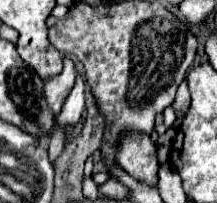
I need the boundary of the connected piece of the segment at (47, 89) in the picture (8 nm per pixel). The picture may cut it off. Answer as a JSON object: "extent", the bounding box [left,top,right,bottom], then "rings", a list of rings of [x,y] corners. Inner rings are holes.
{"extent":[44,58,76,130],"rings":[[[64,58],[64,70],[60,74],[44,80],[44,96],[46,96],[48,108],[54,114],[54,130],[58,128],[58,114],[74,86],[74,82],[76,82],[76,68],[74,68],[72,60],[68,60],[68,58]]]}

